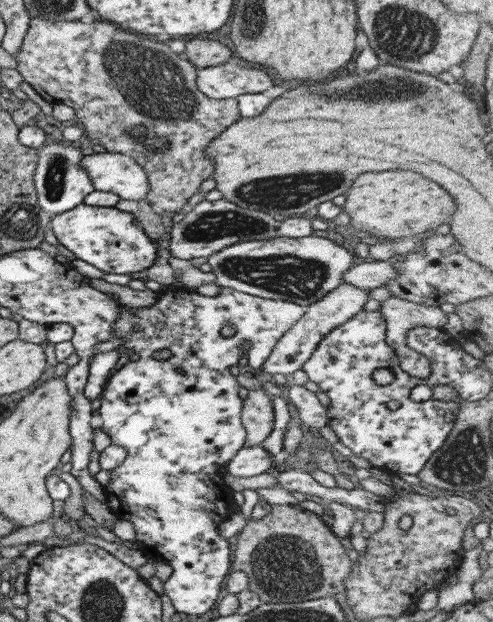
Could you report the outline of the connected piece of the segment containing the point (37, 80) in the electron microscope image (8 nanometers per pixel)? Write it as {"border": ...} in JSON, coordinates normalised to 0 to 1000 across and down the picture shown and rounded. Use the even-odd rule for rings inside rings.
{"border":[[[61,31],[59,47],[47,64],[47,71],[43,71],[43,80],[39,80],[39,87],[34,87],[32,101],[32,111],[47,124],[51,133],[63,137],[63,140],[75,146],[75,151],[91,158],[95,164],[101,164],[105,169],[116,166],[132,167],[132,170],[144,170],[144,174],[152,177],[152,196],[158,196],[160,203],[176,211],[178,222],[197,222],[197,225],[203,225],[203,241],[262,251],[266,256],[274,257],[274,262],[288,267],[288,272],[296,277],[300,297],[304,299],[294,320],[302,328],[316,333],[325,342],[363,342],[367,334],[379,328],[379,322],[383,322],[396,309],[402,309],[408,293],[420,289],[420,286],[428,286],[430,277],[434,275],[432,259],[416,249],[420,238],[424,238],[424,228],[442,215],[448,215],[448,211],[460,209],[460,203],[469,203],[491,188],[483,175],[479,158],[440,161],[412,153],[412,150],[400,143],[398,116],[402,111],[389,100],[371,93],[369,88],[363,90],[347,84],[335,71],[310,68],[310,64],[290,61],[290,58],[282,58],[282,55],[254,51],[254,48],[237,45],[233,39],[217,39],[217,35],[168,39],[168,35],[162,34],[116,32],[116,35],[108,35],[108,32]]]}

